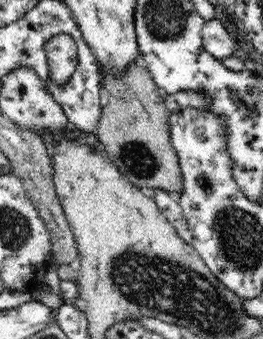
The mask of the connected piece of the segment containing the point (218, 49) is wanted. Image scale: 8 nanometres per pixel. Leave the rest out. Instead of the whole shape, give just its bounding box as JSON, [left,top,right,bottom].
[200,20,236,59]

